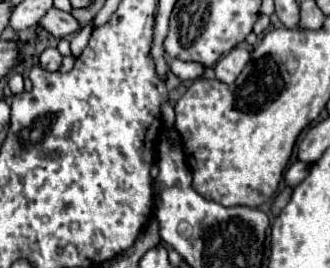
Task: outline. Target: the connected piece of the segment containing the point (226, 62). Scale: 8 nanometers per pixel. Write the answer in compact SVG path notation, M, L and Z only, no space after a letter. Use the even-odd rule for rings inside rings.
M234 48L234 50L230 50L214 66L216 80L226 82L226 84L232 84L238 78L238 74L242 72L242 68L246 66L248 58L250 58L250 50L246 50L246 48Z

